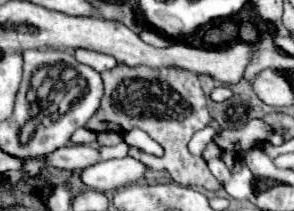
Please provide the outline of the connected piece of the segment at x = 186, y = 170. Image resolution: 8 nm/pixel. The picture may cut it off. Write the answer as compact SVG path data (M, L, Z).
M118 64L112 70L102 72L104 96L96 114L88 120L84 128L92 132L118 132L124 134L132 128L148 132L162 148L164 156L148 156L150 170L168 170L172 180L180 186L202 186L206 190L220 190L218 180L210 174L206 162L192 156L186 148L192 132L204 128L210 122L206 110L206 96L200 88L198 76L192 72L178 72L174 68L146 68L146 66L126 66Z

